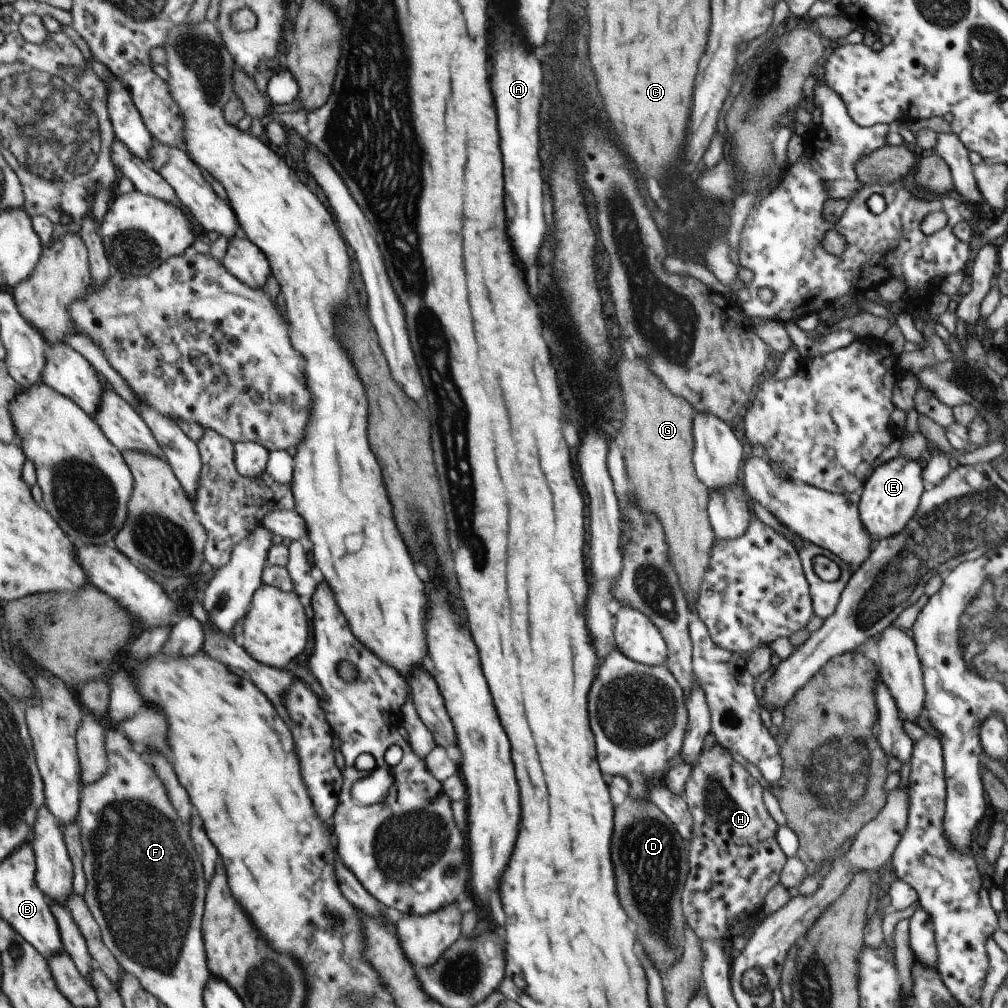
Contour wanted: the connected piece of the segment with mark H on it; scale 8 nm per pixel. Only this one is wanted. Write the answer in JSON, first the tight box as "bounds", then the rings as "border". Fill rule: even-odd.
{"bounds":[681,745,785,939],"border":[[[720,745],[711,748],[710,750],[701,750],[697,755],[691,772],[684,782],[684,789],[682,790],[681,797],[688,805],[689,812],[692,816],[692,839],[687,841],[689,843],[689,874],[688,879],[684,882],[684,887],[681,891],[681,904],[684,907],[684,915],[686,926],[689,925],[692,931],[701,939],[721,939],[723,934],[727,934],[729,926],[733,924],[733,918],[741,916],[741,912],[753,912],[755,908],[761,906],[761,900],[763,896],[779,882],[779,872],[785,864],[785,856],[779,848],[777,842],[775,842],[775,830],[777,830],[777,824],[771,820],[771,816],[767,814],[765,806],[763,806],[763,800],[761,800],[761,786],[755,782],[754,778],[751,778],[745,768],[733,761],[729,754],[727,754]]]}

